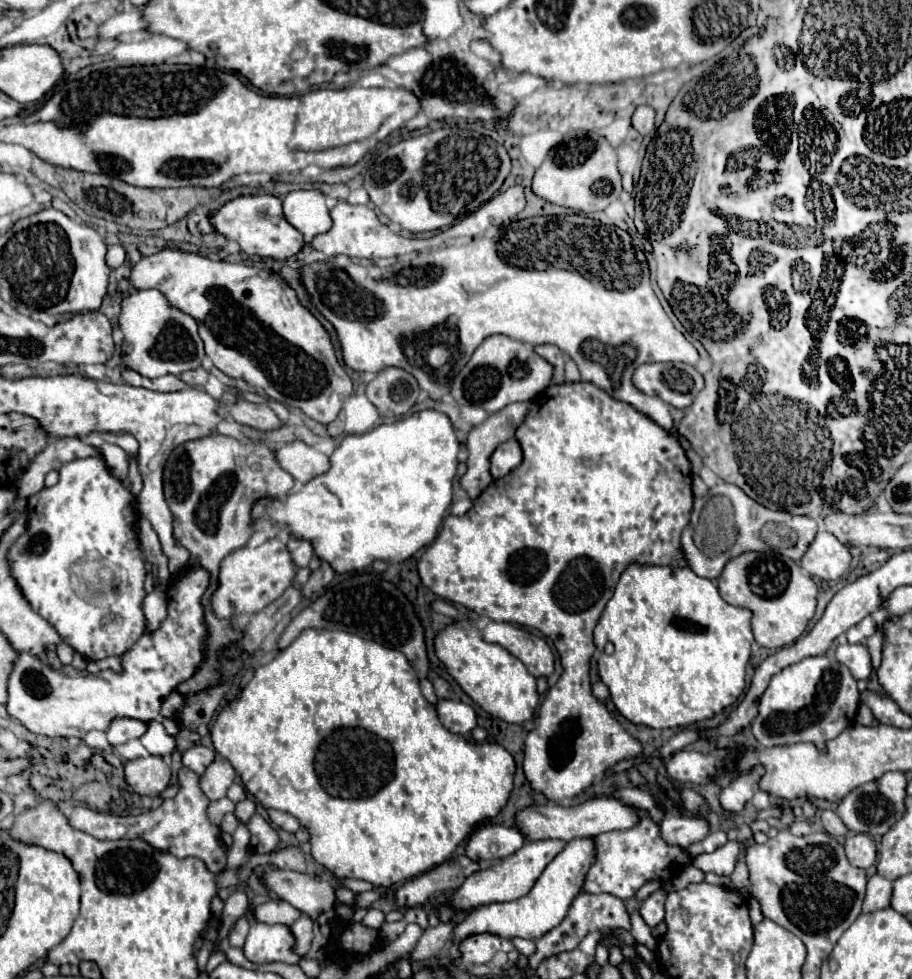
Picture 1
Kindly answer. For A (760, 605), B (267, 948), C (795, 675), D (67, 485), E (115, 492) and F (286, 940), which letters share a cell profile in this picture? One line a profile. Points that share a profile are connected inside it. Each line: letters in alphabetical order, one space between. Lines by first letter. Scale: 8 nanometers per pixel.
A
B F
C
D E

